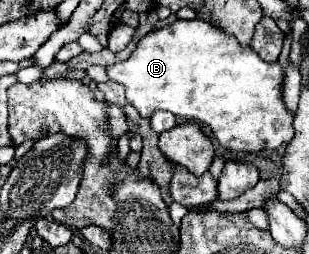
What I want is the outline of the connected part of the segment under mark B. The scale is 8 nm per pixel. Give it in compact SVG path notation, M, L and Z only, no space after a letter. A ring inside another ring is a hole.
M202 19L174 21L172 25L148 33L138 41L132 55L108 67L108 77L126 87L128 103L132 103L142 117L150 119L156 109L170 111L188 121L208 125L224 149L232 151L264 151L276 149L292 139L292 113L282 101L284 71L278 63L262 61L252 47L242 47L236 37L218 31L212 23Z

